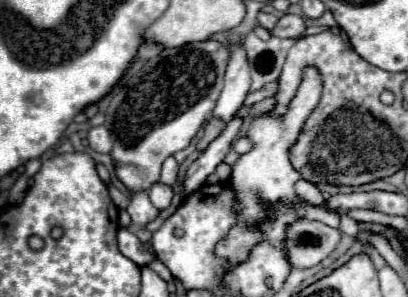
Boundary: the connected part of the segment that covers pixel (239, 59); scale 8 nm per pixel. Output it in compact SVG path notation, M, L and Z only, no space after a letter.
M237 44L231 50L225 72L225 84L213 110L213 116L221 118L223 122L229 122L235 116L235 112L243 106L243 100L249 94L249 86L251 78L249 78L249 62L245 58L245 46Z

